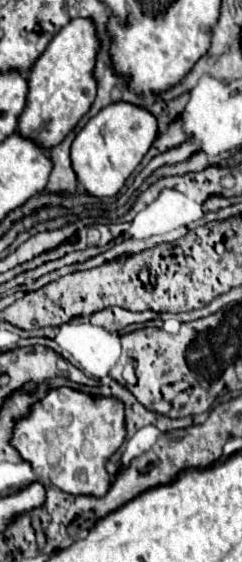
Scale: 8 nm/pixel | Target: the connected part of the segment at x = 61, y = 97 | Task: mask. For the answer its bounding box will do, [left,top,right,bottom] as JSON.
[17,19,97,149]

